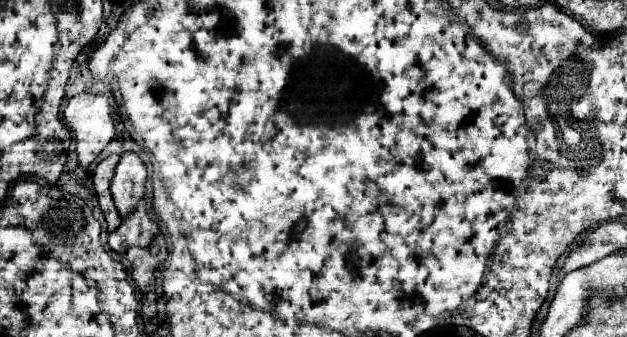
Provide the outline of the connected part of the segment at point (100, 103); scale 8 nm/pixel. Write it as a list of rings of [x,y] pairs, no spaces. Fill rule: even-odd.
[[[83,92],[69,100],[63,114],[69,130],[75,134],[79,162],[83,168],[89,168],[103,148],[115,138],[109,98]]]

